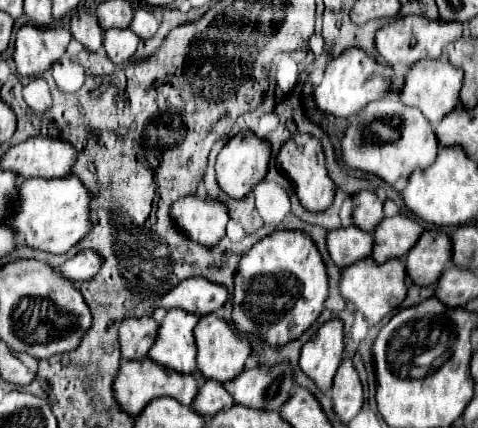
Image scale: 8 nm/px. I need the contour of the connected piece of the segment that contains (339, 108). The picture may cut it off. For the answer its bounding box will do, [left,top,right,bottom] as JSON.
[313,48,389,118]

